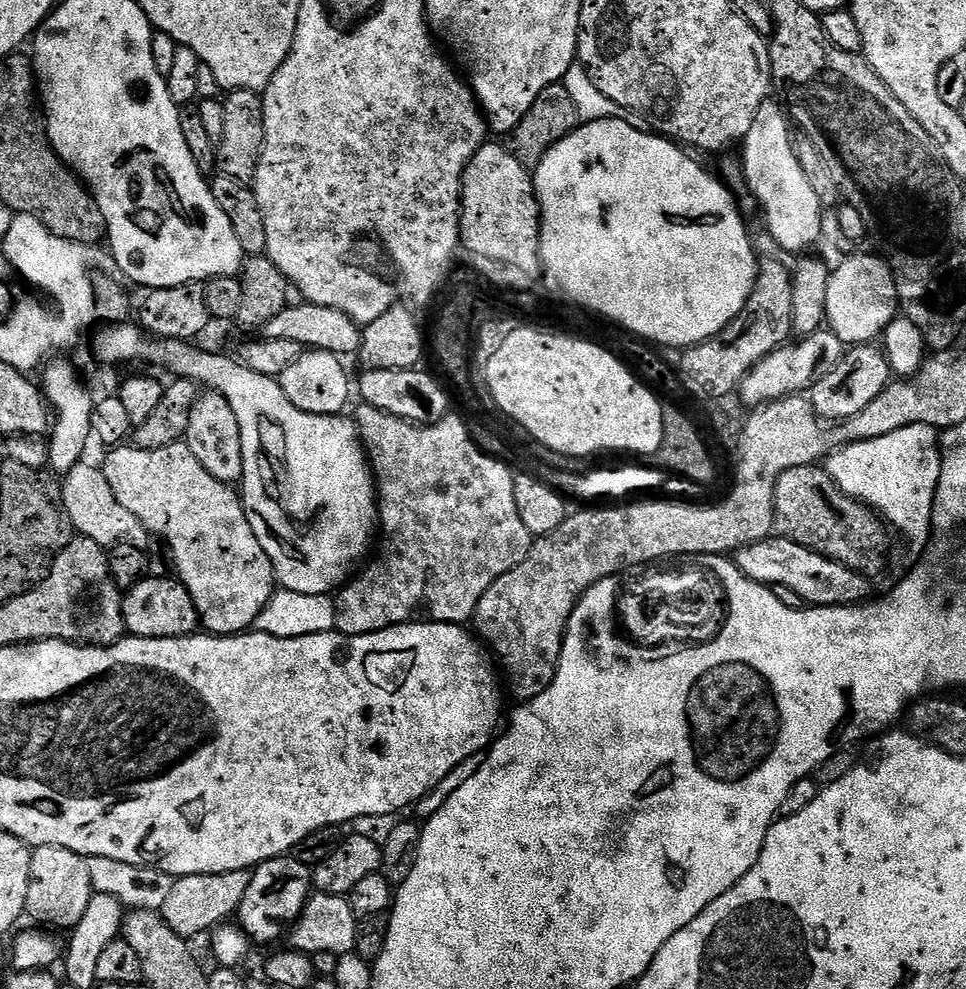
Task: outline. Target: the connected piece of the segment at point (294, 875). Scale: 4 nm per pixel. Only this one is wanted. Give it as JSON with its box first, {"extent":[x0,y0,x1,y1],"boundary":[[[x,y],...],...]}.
{"extent":[238,854,313,944],"boundary":[[[292,854],[262,862],[256,865],[250,886],[246,886],[246,898],[242,898],[238,909],[238,926],[249,941],[272,944],[296,924],[313,892],[312,868],[296,861]]]}

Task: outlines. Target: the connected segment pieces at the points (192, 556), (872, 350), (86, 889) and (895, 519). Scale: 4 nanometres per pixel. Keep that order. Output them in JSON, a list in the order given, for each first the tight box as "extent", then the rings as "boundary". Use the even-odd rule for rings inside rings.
[{"extent":[102,442,278,636],"boundary":[[[184,442],[158,450],[116,446],[109,452],[112,453],[102,463],[102,471],[106,482],[110,482],[110,490],[114,490],[114,498],[118,498],[118,502],[122,502],[122,506],[126,506],[126,510],[146,526],[149,534],[155,539],[157,536],[168,547],[168,556],[176,567],[175,579],[184,584],[190,598],[194,598],[203,631],[213,636],[239,636],[249,631],[258,614],[262,614],[278,591],[278,581],[266,550],[262,550],[258,538],[254,538],[254,530],[250,530],[244,501],[237,489],[212,477],[202,462],[190,454]]]},{"extent":[810,344,893,422],"boundary":[[[872,344],[849,347],[844,357],[812,385],[810,389],[812,408],[825,422],[849,420],[854,414],[866,410],[866,406],[870,406],[870,402],[874,402],[874,398],[878,398],[878,394],[882,394],[888,387],[893,376],[883,347]]]},{"extent":[26,846,94,930],"boundary":[[[42,846],[32,848],[30,862],[30,890],[26,894],[26,912],[33,916],[35,923],[49,929],[71,930],[82,922],[86,906],[94,895],[90,882],[90,870],[86,870],[86,859],[77,852],[62,846]],[[49,924],[49,925],[48,925]]]},{"extent":[826,424,940,553],"boundary":[[[925,424],[906,426],[894,434],[843,445],[826,460],[826,471],[848,496],[867,504],[916,551],[923,553],[932,537],[932,507],[940,477],[937,429]]]}]

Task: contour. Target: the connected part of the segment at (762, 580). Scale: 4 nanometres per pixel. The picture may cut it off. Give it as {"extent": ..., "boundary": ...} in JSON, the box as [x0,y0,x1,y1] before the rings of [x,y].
{"extent":[734,535,870,608],"boundary":[[[773,535],[771,538],[760,540],[756,544],[747,544],[744,548],[736,551],[734,562],[740,567],[741,572],[749,576],[754,582],[765,586],[775,586],[777,589],[785,588],[786,591],[793,592],[798,599],[804,600],[800,602],[808,606],[839,608],[841,604],[863,604],[870,596],[868,593],[869,577],[858,574],[814,550],[806,550],[806,546],[798,546],[798,542],[790,542],[785,536]]]}

